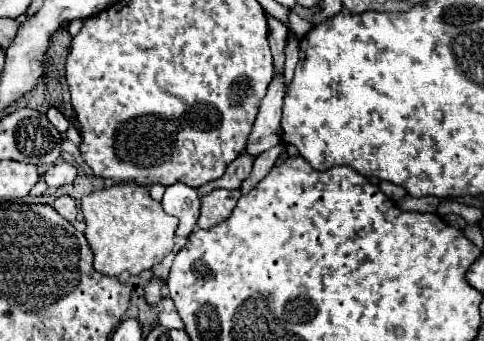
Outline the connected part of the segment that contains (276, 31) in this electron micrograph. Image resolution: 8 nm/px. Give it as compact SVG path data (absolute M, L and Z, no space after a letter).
M274 17L268 19L268 25L270 25L270 49L272 49L272 59L274 59L274 75L276 75L284 71L284 47L286 47L288 33L286 33L286 27Z

